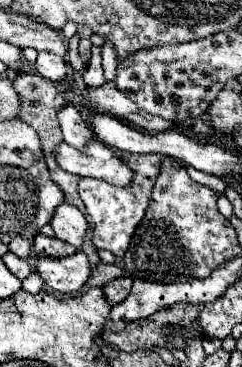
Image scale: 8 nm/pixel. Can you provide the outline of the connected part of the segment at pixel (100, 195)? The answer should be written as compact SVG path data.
M123 155L123 161L135 173L133 183L127 185L127 187L115 187L115 185L103 183L99 179L81 179L79 195L85 203L85 209L91 217L91 223L93 223L93 243L95 243L97 249L107 249L119 261L123 259L123 255L127 251L127 245L129 245L139 221L145 215L155 179L159 177L161 159L163 159L161 155Z

